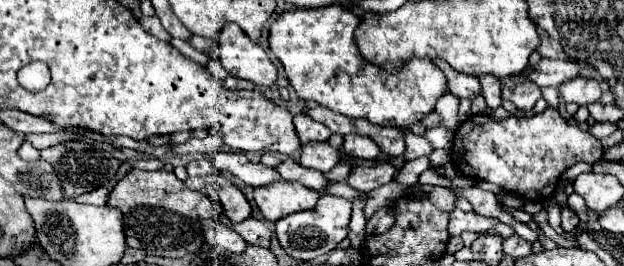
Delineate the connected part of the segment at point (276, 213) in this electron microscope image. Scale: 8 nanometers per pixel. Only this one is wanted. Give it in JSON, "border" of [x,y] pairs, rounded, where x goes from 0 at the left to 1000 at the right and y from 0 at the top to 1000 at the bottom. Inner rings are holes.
{"border":[[[457,677],[409,707],[409,759],[431,835],[444,835],[470,797],[502,789],[508,752],[508,722],[495,722],[495,707],[489,707],[486,692]]]}

